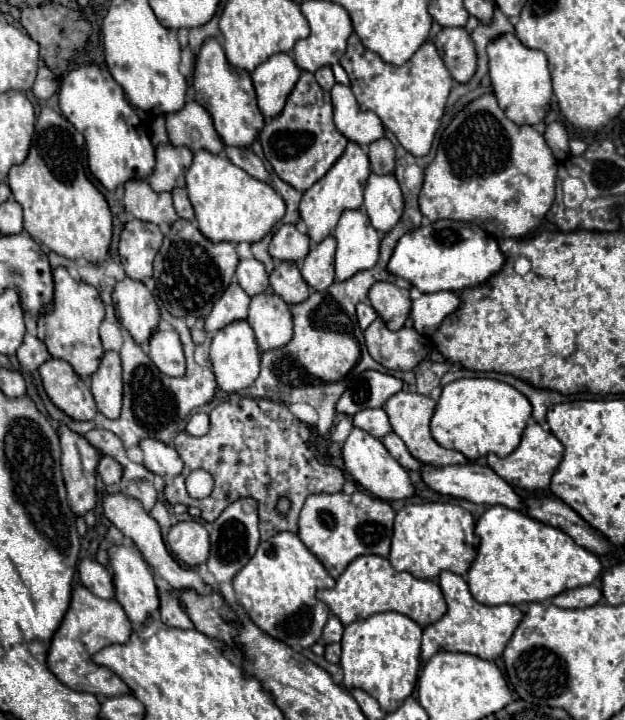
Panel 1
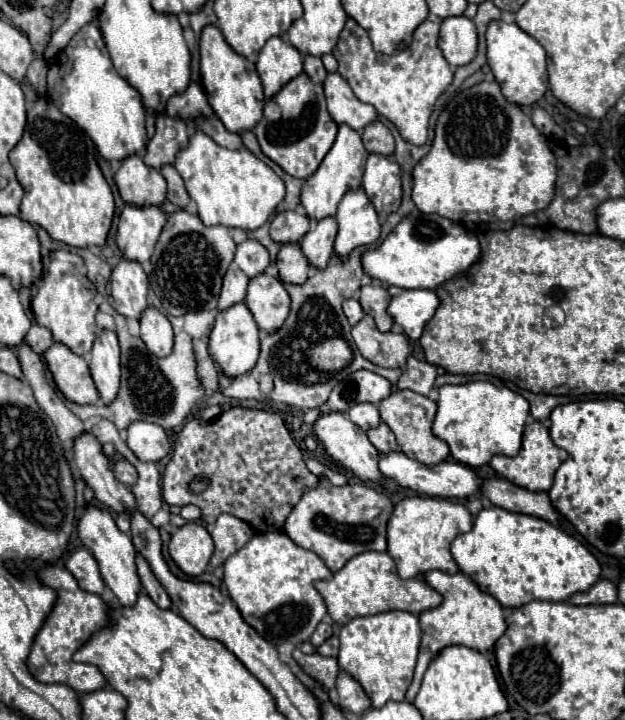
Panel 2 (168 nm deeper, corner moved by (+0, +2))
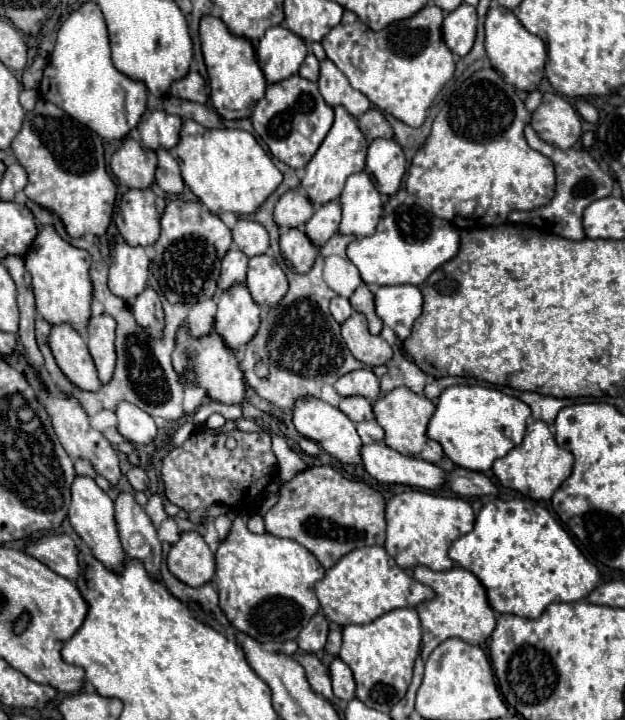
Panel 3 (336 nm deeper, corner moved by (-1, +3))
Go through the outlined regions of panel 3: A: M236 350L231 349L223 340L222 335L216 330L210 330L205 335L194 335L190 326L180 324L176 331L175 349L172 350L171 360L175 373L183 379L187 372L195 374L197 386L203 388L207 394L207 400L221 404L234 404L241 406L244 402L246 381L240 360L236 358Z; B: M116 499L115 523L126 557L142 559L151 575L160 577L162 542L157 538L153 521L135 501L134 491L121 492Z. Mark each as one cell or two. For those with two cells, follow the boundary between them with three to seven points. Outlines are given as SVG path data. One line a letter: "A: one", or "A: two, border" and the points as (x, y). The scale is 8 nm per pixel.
A: one
B: one

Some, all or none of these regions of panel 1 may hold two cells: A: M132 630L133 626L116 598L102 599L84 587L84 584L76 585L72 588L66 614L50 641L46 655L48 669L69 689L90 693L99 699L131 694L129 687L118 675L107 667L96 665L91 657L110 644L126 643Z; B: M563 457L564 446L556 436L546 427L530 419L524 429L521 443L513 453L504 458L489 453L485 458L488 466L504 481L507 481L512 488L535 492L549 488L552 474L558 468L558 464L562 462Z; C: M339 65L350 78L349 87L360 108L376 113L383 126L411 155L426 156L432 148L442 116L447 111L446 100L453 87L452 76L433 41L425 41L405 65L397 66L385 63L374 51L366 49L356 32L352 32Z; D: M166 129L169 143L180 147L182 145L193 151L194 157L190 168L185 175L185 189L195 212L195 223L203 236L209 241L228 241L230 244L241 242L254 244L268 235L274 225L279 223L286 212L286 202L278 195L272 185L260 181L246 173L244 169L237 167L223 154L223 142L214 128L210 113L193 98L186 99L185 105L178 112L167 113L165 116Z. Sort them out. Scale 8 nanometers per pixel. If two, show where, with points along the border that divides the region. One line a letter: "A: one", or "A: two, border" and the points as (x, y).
A: one
B: one
C: one
D: two, border (193, 152), (200, 148), (206, 148), (215, 154), (222, 154)

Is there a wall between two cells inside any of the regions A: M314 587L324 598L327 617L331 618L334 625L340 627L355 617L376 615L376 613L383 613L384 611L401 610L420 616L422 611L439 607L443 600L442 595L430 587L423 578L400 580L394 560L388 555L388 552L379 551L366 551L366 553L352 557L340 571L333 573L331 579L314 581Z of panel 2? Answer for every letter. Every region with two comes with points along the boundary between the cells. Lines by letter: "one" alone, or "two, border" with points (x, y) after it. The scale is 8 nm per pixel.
A: one

